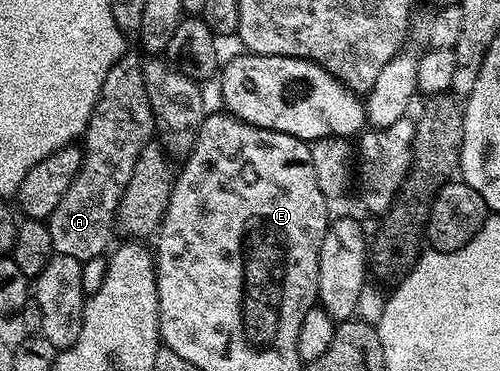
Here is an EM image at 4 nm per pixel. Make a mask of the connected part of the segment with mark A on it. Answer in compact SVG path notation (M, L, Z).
M127 52L112 66L104 80L82 137L81 170L46 219L55 253L87 262L101 257L109 249L109 234L119 202L135 171L140 152L153 139L156 130L142 63L141 56Z

